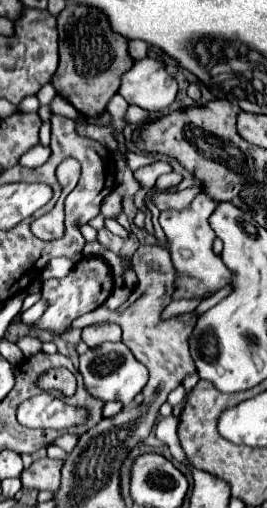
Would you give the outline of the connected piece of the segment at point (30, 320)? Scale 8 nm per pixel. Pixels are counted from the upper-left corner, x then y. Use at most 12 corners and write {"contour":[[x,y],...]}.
{"contour":[[39,300],[31,310],[23,312],[21,322],[35,324],[47,304]]}

